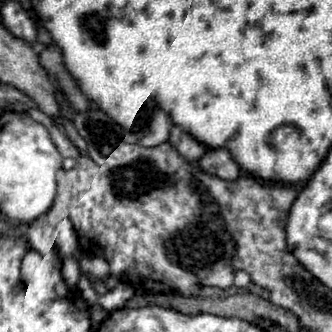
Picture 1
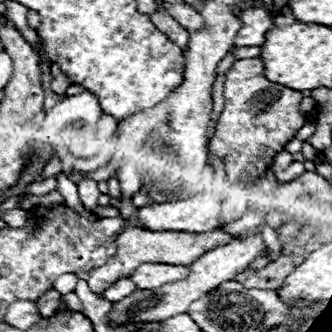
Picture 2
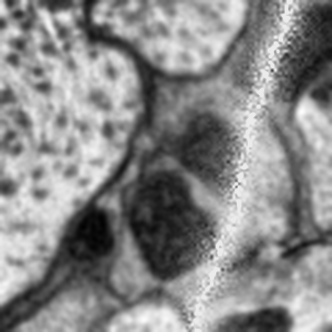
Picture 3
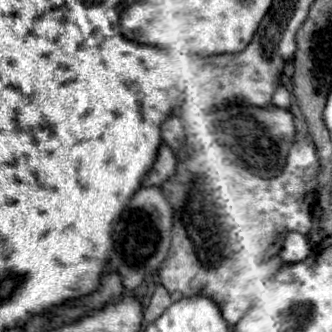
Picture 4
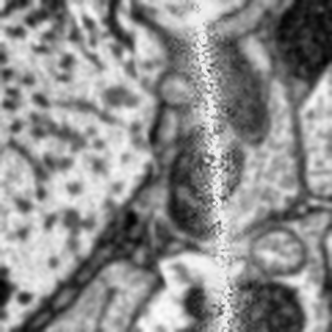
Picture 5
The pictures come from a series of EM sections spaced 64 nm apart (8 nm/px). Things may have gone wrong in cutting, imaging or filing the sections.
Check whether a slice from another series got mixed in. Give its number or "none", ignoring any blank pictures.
2

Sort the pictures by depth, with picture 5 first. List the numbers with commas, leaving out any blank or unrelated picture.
5, 3, 4, 1

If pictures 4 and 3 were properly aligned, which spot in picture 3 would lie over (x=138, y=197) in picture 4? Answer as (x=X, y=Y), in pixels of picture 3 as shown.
(x=97, y=204)

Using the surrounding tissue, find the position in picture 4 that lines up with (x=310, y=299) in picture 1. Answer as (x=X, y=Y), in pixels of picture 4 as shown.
(x=286, y=15)

